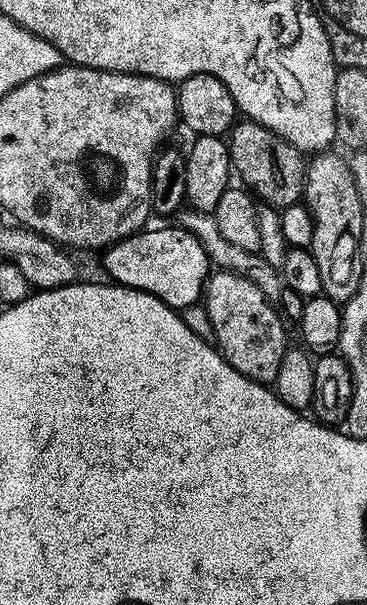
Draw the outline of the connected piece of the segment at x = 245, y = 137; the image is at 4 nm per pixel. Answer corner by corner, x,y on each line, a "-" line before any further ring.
252,119
237,121
228,134
228,152
235,175
265,205
277,210
297,205
303,197
307,163
303,153
284,139
277,139

